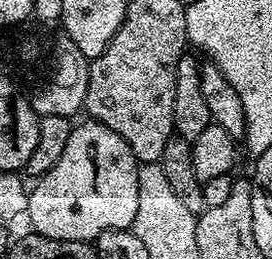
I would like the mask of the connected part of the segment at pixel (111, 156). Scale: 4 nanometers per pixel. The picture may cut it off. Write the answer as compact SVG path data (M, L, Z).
M93 121L85 122L75 126L60 161L29 188L26 215L34 226L33 234L90 243L109 231L133 228L136 205L140 205L140 164L120 133Z

